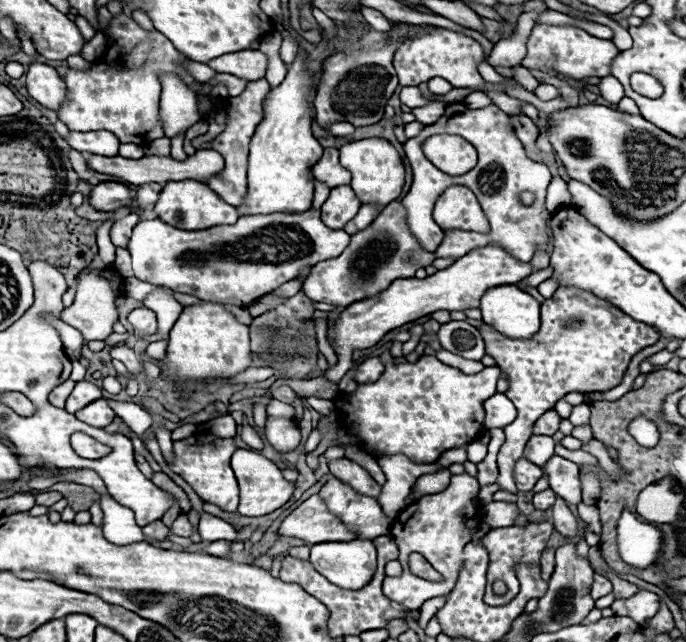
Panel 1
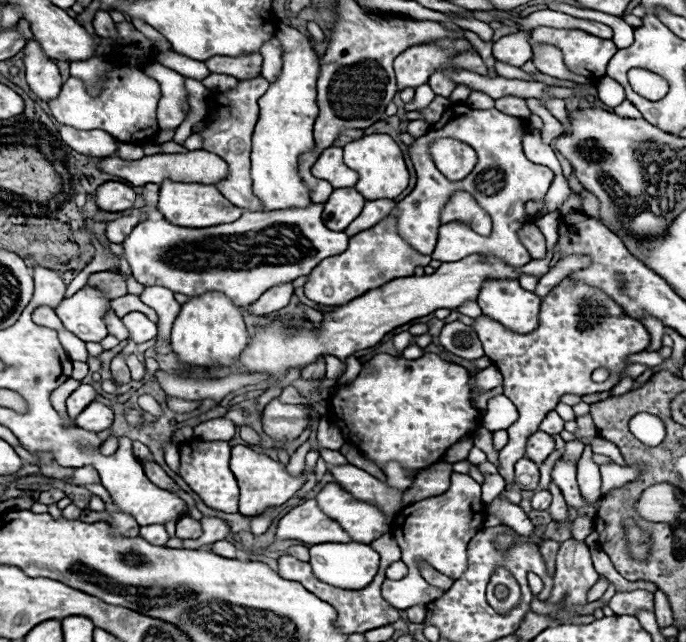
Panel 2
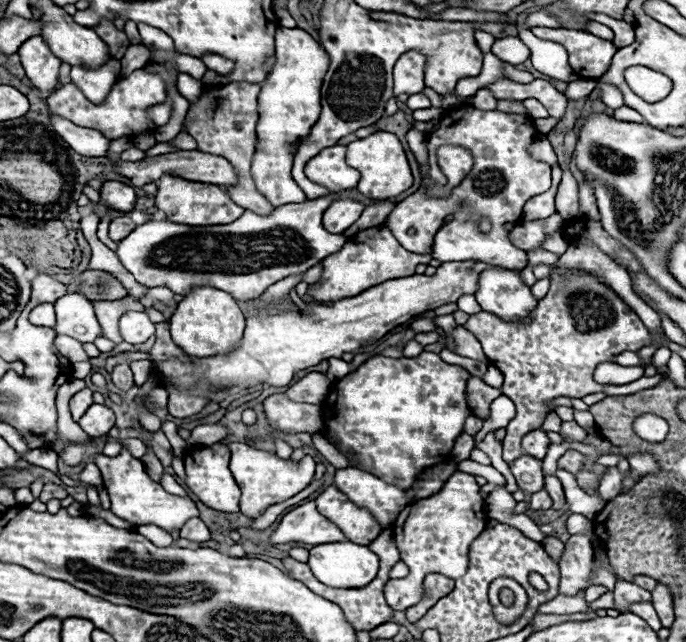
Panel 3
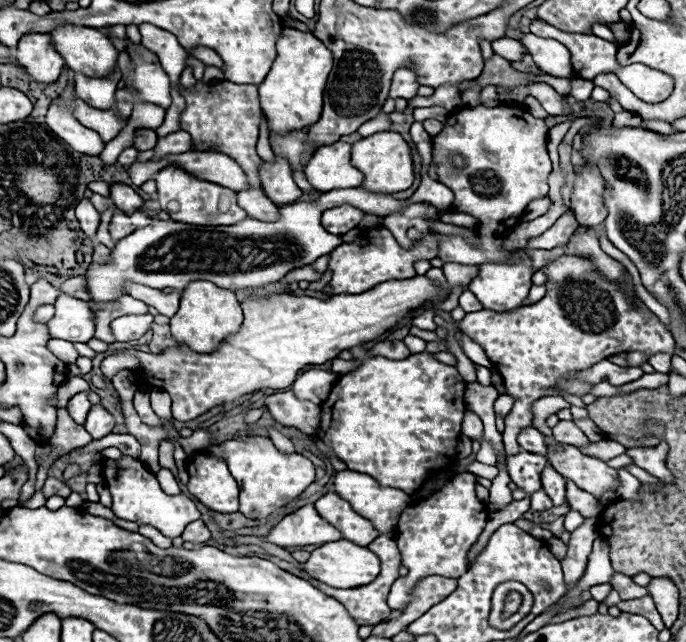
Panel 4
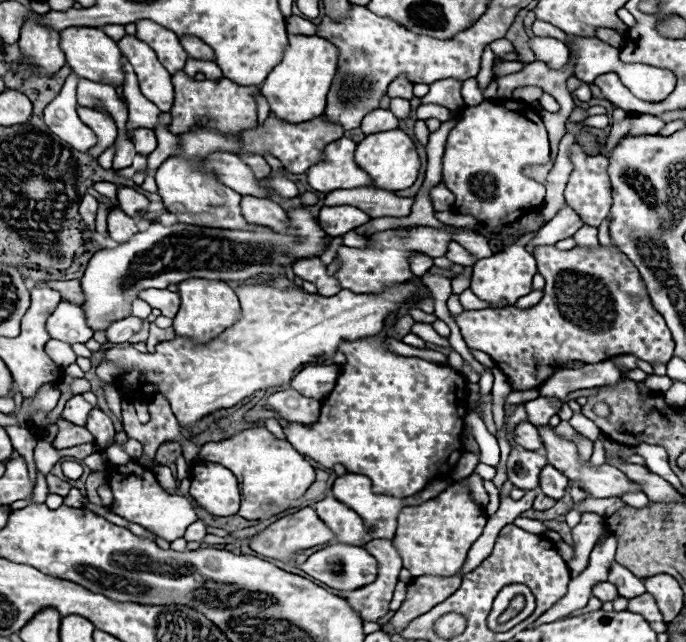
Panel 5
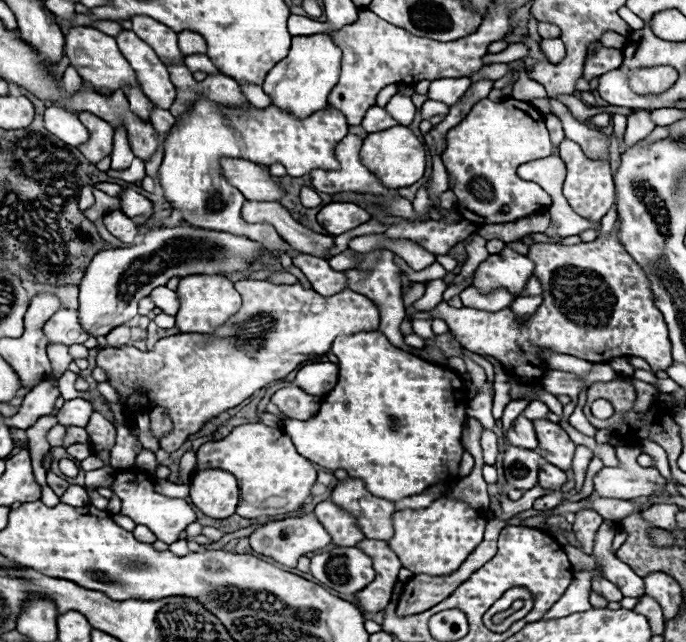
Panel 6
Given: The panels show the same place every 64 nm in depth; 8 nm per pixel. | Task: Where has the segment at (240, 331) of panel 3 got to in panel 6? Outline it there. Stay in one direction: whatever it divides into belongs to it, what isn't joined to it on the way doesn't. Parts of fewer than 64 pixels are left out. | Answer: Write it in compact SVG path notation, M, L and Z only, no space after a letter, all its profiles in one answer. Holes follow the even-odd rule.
M188 276L180 278L178 284L180 310L176 314L176 328L182 334L212 334L216 328L224 326L240 310L240 294L234 290L234 284L226 276Z

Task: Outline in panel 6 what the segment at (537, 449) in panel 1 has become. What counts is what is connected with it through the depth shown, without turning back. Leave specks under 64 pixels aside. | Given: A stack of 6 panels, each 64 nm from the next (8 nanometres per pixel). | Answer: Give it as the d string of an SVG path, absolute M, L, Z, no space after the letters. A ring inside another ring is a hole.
M518 416L512 424L512 428L508 430L508 442L516 444L520 448L526 448L526 450L536 450L538 448L538 438L536 438L532 422L524 416Z

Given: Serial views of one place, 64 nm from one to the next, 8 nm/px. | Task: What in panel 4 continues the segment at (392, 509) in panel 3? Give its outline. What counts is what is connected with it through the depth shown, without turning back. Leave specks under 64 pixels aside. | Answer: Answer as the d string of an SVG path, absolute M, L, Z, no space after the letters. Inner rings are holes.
M356 470L336 472L336 476L334 476L334 490L336 490L336 494L344 496L358 514L364 514L376 526L376 530L380 534L392 532L396 528L398 516L412 502L412 498L408 494L404 494L402 490L394 490L394 488L388 488L388 486L380 486L378 480L370 478L368 474L356 472Z

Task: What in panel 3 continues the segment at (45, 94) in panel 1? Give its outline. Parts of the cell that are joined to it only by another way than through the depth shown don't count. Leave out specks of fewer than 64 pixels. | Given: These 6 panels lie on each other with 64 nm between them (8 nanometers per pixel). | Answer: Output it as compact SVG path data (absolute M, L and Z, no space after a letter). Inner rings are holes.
M32 36L20 46L18 54L30 84L40 92L52 94L58 86L58 70L62 62L48 50L46 42L40 36Z

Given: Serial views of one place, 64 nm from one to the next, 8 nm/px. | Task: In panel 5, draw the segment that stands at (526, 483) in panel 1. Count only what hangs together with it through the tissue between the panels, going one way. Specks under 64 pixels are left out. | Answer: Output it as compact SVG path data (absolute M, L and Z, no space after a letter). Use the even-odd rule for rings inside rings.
M516 448L508 456L508 480L520 490L536 490L540 486L538 476L548 460L536 452Z

